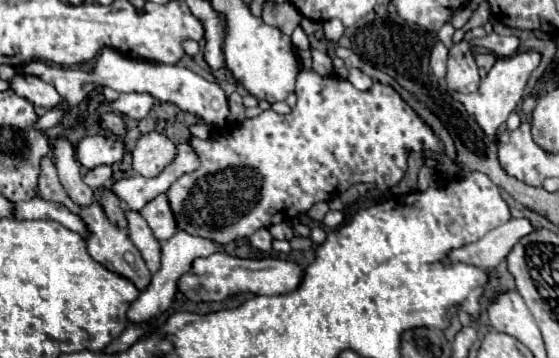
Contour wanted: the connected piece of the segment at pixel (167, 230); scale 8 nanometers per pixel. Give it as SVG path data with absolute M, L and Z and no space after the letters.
M160 193L152 201L148 201L144 209L140 211L140 215L146 219L146 223L150 225L158 241L166 241L168 237L172 237L178 231L166 193Z

